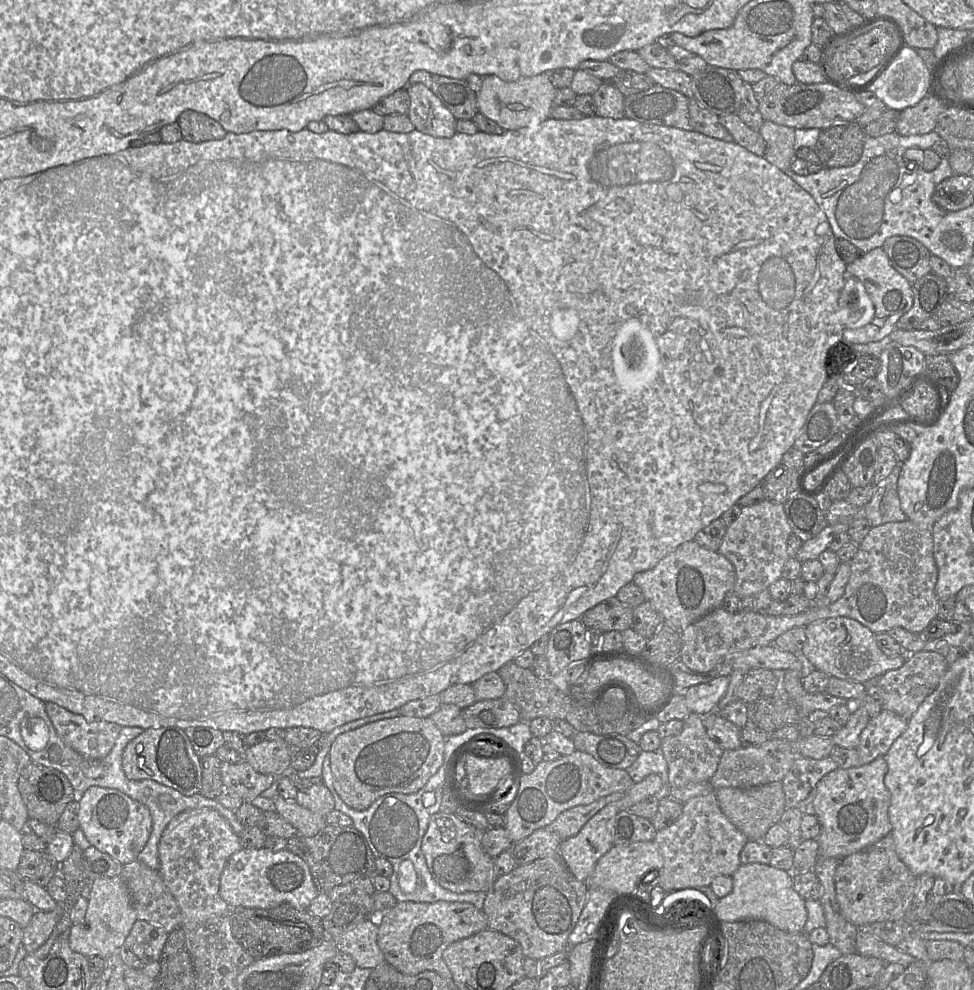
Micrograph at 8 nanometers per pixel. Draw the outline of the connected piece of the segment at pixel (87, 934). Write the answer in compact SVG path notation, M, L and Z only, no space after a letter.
M121 876L100 878L91 883L90 897L85 919L71 926L70 948L85 957L103 957L118 953L125 945L134 923L138 920L127 885Z

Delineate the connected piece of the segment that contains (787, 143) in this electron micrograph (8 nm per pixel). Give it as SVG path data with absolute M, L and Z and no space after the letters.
M765 121L758 130L766 143L764 158L781 171L790 169L790 164L795 158L795 129Z

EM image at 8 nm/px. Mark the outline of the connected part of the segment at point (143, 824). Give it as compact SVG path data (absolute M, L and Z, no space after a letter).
M99 786L87 789L78 805L79 826L91 846L122 865L137 859L152 831L152 817L145 805L117 789Z

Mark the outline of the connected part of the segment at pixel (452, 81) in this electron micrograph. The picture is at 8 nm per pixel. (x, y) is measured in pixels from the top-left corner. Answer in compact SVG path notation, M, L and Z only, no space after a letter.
M432 75L431 90L459 120L471 120L478 113L477 94L465 79Z

